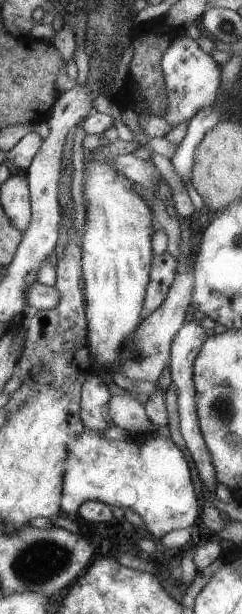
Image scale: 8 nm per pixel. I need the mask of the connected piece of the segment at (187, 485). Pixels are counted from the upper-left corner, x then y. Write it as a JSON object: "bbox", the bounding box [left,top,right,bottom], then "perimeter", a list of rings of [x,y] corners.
{"bbox":[59,427,197,539],"perimeter":[[[82,427],[80,435],[66,445],[66,457],[62,463],[62,486],[59,501],[60,514],[76,515],[82,503],[96,501],[108,507],[130,509],[144,522],[144,528],[156,539],[179,528],[192,528],[197,519],[197,498],[190,481],[189,467],[183,453],[170,438],[131,436],[123,441],[109,441],[102,432]]]}

